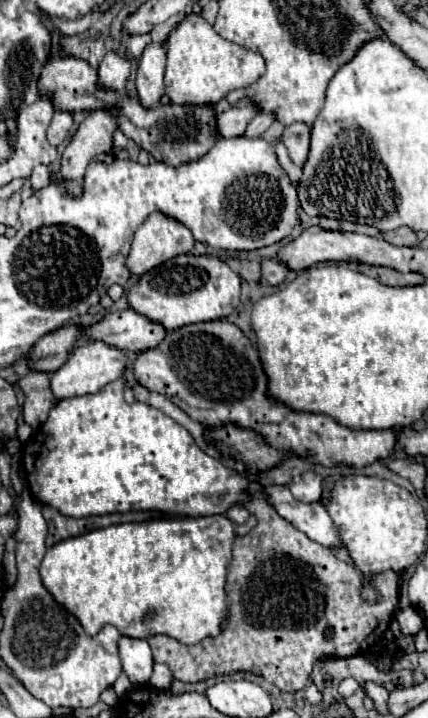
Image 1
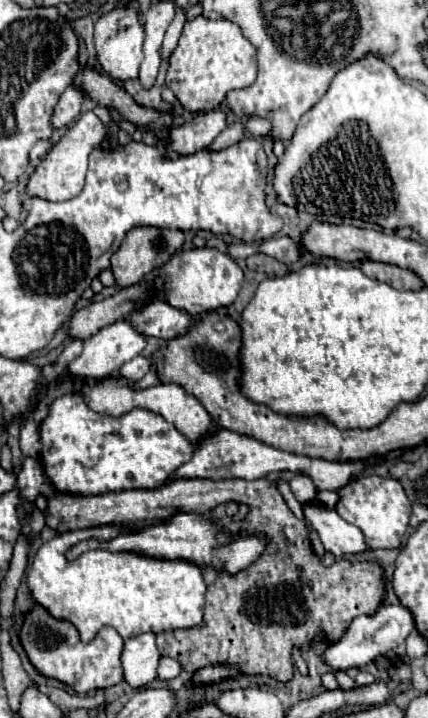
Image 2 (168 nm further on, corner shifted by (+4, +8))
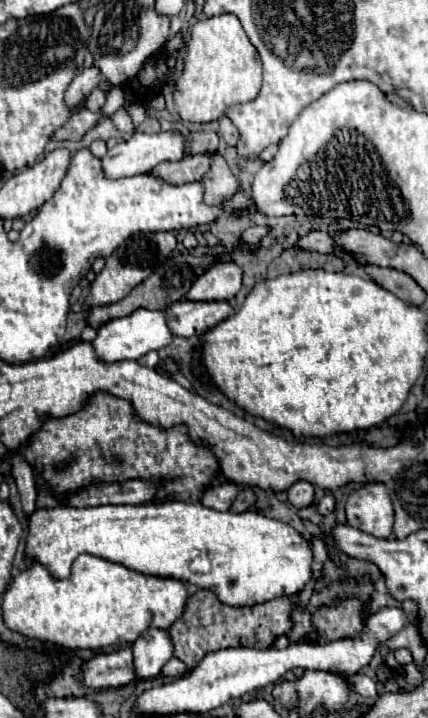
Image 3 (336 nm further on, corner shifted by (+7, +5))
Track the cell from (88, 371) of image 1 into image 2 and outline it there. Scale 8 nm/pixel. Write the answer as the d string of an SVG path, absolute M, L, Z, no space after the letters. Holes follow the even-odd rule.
M123 319L123 321L117 321L117 323L111 323L109 327L103 327L97 335L93 335L91 339L85 341L85 347L83 347L83 353L73 359L69 365L67 365L67 373L71 375L81 375L81 377L91 377L91 379L101 379L101 377L107 377L111 373L117 373L121 369L123 363L131 361L133 357L137 357L147 345L147 335L141 335L131 321Z

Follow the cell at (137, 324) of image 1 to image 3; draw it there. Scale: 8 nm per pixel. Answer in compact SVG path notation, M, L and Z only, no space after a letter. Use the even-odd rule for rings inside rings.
M178 300L172 306L168 306L164 312L168 328L174 336L192 338L212 330L218 322L234 314L234 308L228 302Z

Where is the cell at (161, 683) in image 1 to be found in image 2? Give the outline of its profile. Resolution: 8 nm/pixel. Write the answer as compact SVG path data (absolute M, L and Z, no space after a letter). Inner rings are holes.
M163 657L163 659L159 661L159 675L157 675L157 679L161 679L161 681L173 679L173 677L177 677L181 671L183 671L183 667L181 667L179 661L175 661L175 659L171 659L171 657Z

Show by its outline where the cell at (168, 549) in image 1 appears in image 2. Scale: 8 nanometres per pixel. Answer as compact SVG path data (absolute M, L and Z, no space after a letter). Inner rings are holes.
M95 527L67 531L43 543L27 573L27 587L33 601L45 607L55 619L73 623L83 643L89 643L101 627L115 627L123 639L131 639L147 631L163 633L199 625L207 585L201 569L189 561L161 561L105 549L85 551L75 561L65 559L65 551L79 541L91 537L113 539L117 533L117 527Z

